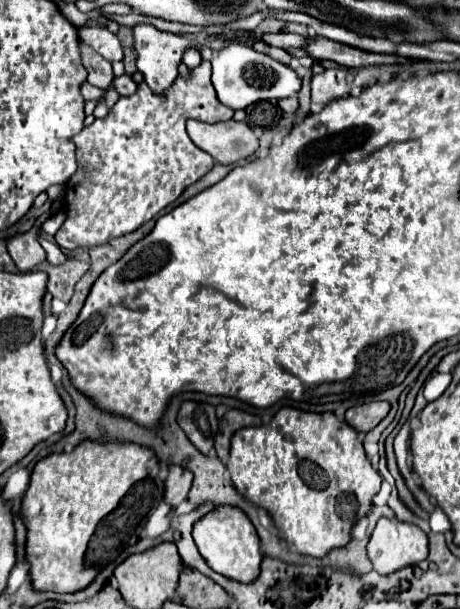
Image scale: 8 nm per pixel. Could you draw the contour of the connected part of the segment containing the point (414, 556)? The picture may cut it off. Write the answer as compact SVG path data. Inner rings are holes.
M381 518L367 544L367 556L373 570L383 576L423 562L427 560L427 554L427 534L417 526L403 524L395 518Z

